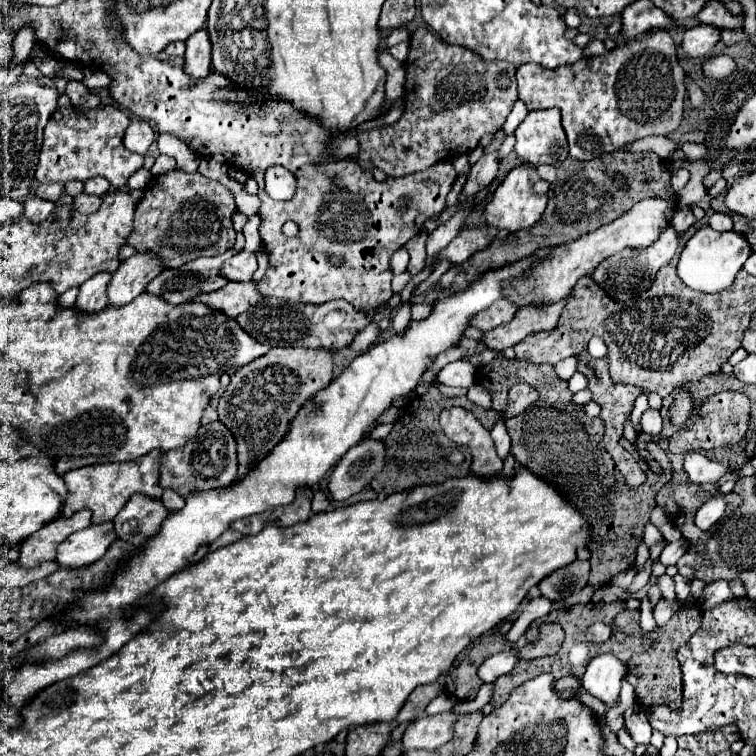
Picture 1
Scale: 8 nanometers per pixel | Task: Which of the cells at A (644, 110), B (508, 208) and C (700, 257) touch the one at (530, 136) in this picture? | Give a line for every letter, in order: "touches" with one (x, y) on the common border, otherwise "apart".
A: touches (561, 123)
B: touches (529, 163)
C: apart

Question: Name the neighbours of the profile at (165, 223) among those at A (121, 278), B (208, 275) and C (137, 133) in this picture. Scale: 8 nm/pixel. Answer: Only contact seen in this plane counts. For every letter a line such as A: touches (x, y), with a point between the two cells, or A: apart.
A: touches (153, 254)
B: touches (193, 260)
C: apart

